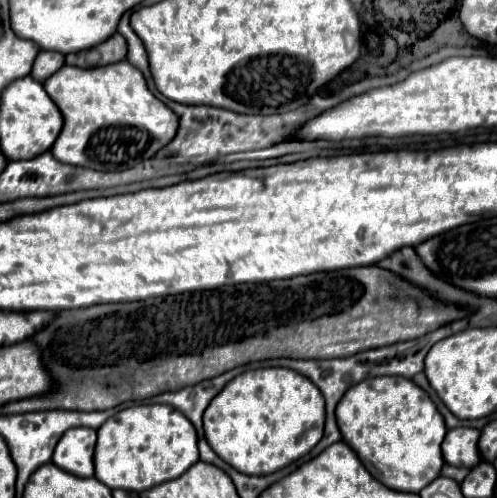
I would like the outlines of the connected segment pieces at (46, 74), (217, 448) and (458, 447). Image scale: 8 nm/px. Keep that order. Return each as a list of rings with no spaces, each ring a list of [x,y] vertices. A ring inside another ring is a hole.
[[[41,51],[41,53],[37,55],[37,59],[35,59],[31,77],[43,83],[43,81],[49,79],[53,73],[57,73],[63,65],[65,65],[65,55],[55,53],[55,51]]]
[[[251,369],[229,381],[203,415],[211,449],[247,475],[275,473],[307,455],[323,437],[325,401],[321,391],[293,369]]]
[[[455,427],[447,433],[443,441],[443,457],[449,465],[455,467],[475,467],[481,463],[479,453],[479,437],[481,431],[473,427]]]

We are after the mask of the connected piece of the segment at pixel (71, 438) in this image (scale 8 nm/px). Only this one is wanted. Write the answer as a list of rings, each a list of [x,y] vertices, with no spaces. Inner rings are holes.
[[[75,427],[65,431],[65,435],[59,439],[53,463],[61,467],[67,473],[73,473],[77,477],[93,477],[93,449],[95,449],[97,433],[89,427]]]

